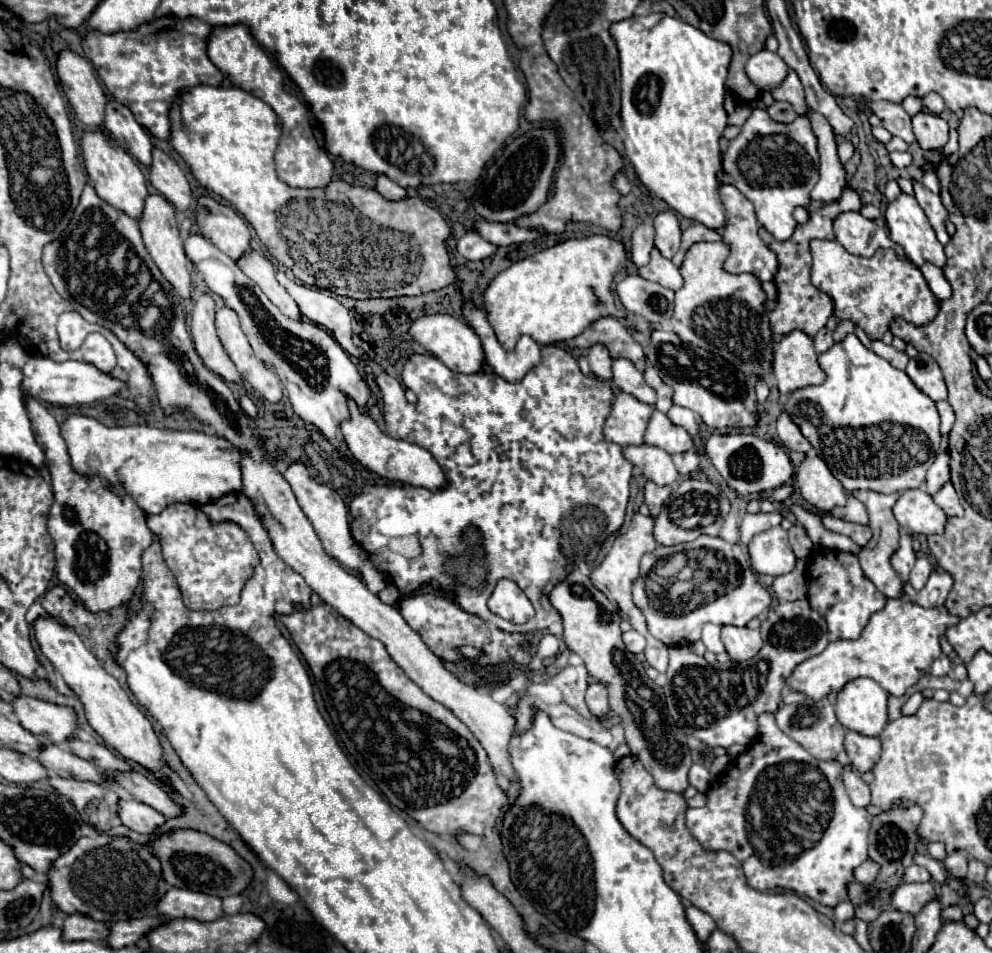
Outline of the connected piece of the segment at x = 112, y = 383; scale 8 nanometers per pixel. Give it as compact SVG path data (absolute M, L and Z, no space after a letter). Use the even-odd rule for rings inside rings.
M31 355L23 367L23 405L27 405L31 399L57 403L57 405L95 403L117 395L125 385L127 383L123 379L117 379L111 373L99 371L93 363L87 363L87 361L55 363L53 359L43 355L35 355L35 357Z

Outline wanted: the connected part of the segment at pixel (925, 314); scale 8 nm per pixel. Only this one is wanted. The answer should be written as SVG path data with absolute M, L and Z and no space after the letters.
M811 241L813 269L811 281L825 291L835 303L835 317L849 319L861 327L871 341L881 339L889 329L893 317L901 315L913 325L925 325L937 315L937 299L929 291L923 275L909 261L897 259L893 249L879 249L873 257L857 257L849 253L839 241Z

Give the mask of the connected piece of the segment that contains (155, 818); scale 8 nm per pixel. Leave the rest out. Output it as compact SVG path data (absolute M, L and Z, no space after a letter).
M131 797L119 799L119 819L125 827L147 835L153 833L161 823L165 823L165 817L159 811Z

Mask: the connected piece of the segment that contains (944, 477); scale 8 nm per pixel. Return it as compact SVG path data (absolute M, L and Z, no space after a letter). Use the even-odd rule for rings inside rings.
M939 453L935 463L929 467L927 479L925 479L925 489L929 491L929 495L935 495L951 479L949 461L951 461L949 453Z

